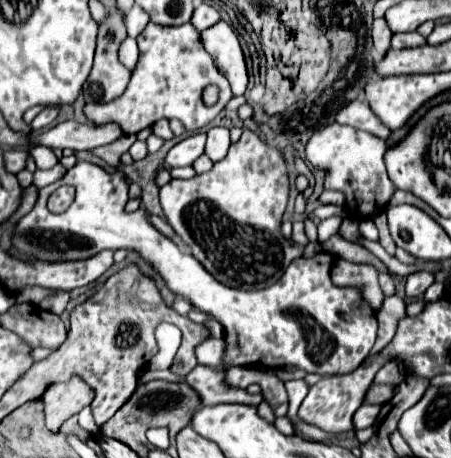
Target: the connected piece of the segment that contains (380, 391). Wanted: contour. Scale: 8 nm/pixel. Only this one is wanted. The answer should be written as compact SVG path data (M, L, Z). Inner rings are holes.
M371 386L369 388L369 400L367 404L385 404L393 396L393 386Z

